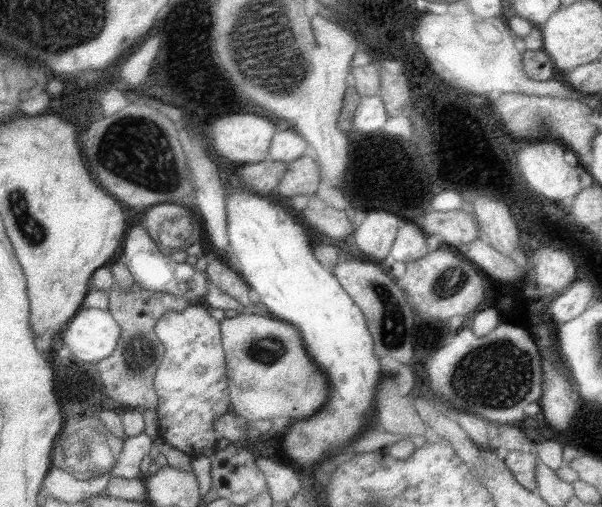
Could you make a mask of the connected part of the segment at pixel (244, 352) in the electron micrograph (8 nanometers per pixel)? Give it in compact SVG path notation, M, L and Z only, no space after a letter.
M245 311L219 325L227 361L231 411L241 421L269 421L279 415L297 421L313 415L327 401L327 377L307 355L297 327L255 311Z

